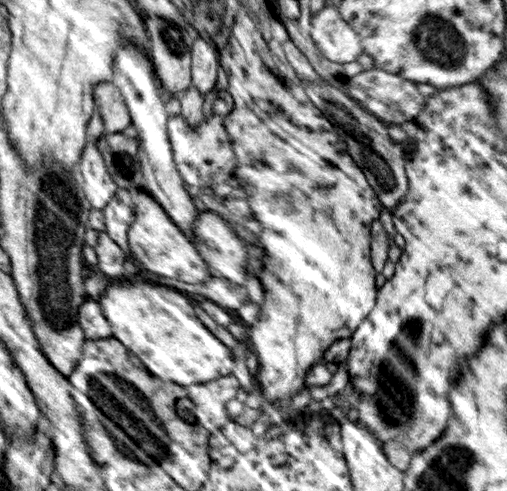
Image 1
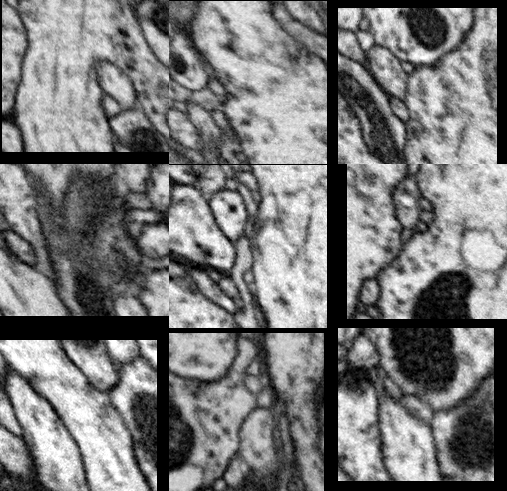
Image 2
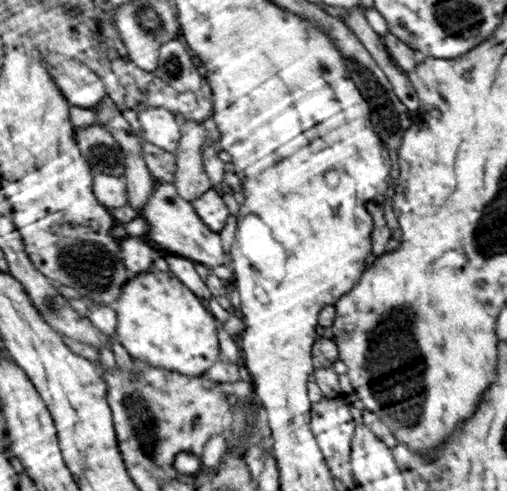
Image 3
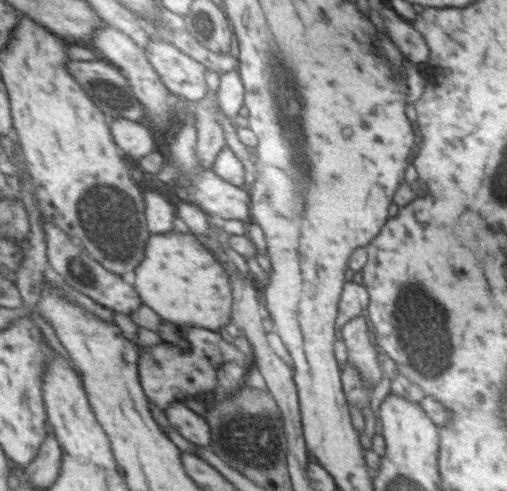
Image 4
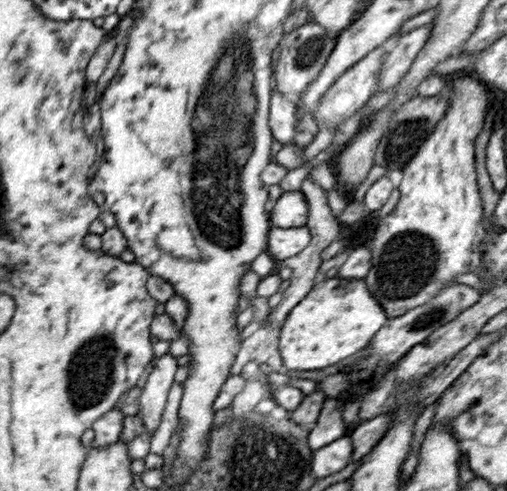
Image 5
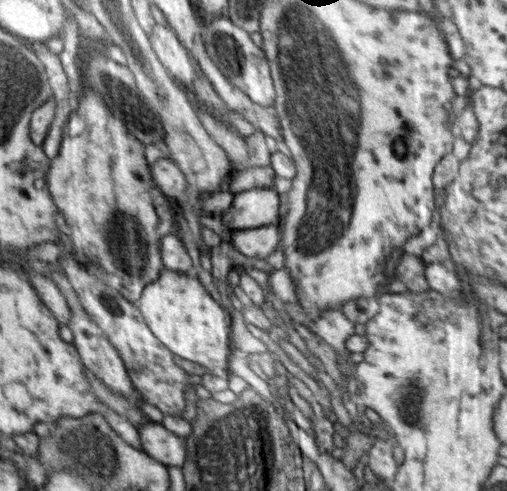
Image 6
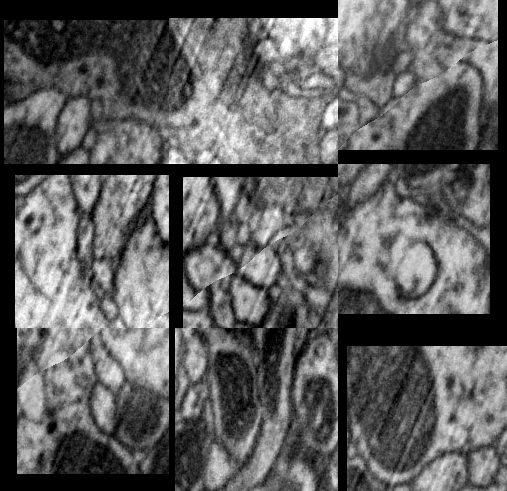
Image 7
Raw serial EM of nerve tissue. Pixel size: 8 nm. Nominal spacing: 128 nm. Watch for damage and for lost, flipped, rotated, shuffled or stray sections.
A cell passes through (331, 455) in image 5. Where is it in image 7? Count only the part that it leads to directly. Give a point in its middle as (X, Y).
(74, 121)

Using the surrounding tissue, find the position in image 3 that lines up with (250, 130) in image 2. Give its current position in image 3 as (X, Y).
(242, 126)

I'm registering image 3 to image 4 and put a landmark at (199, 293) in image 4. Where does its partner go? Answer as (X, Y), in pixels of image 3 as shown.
(183, 340)

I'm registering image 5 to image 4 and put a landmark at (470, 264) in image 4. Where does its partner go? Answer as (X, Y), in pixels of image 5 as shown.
(45, 299)

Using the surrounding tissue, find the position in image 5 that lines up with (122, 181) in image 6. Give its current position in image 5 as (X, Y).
(414, 215)

